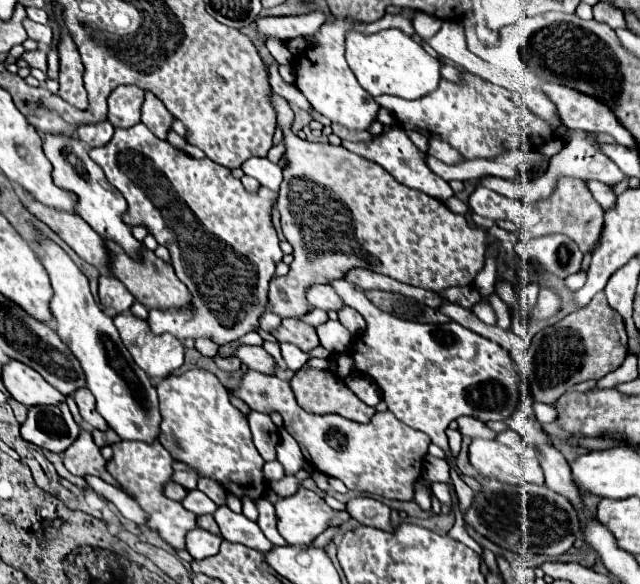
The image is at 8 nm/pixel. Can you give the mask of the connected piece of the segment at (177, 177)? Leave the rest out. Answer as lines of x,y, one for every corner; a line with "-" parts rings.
139,123
129,129
115,129
111,143
93,147
89,157
103,169
107,181
121,191
129,203
129,211
123,217
131,225
147,225
159,245
165,245
171,253
171,263
177,277
189,287
193,295
193,311
159,311
151,309
147,323
155,335
171,333
177,339
209,337
215,343
231,343
257,327
257,319
265,311
269,279
275,275
275,263
281,261
283,251
275,227
271,223
271,207
277,193
261,187
259,193
247,193
239,179
223,165
211,159
193,159
185,151
171,147
167,141
159,141
147,125

